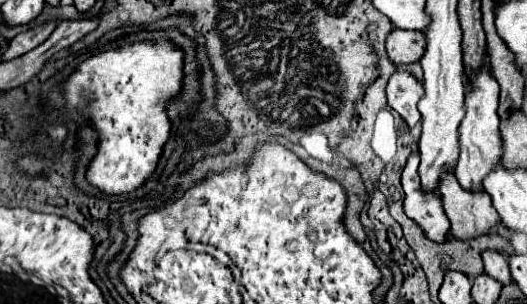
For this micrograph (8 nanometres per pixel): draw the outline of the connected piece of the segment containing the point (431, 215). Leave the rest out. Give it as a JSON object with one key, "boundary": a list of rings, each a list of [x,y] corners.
{"boundary":[[[413,152],[409,156],[409,162],[401,178],[401,184],[405,190],[405,214],[413,222],[417,222],[417,226],[425,232],[427,240],[441,244],[447,240],[451,224],[443,212],[441,198],[437,194],[425,194],[421,190],[417,168],[419,168],[419,154]]]}

